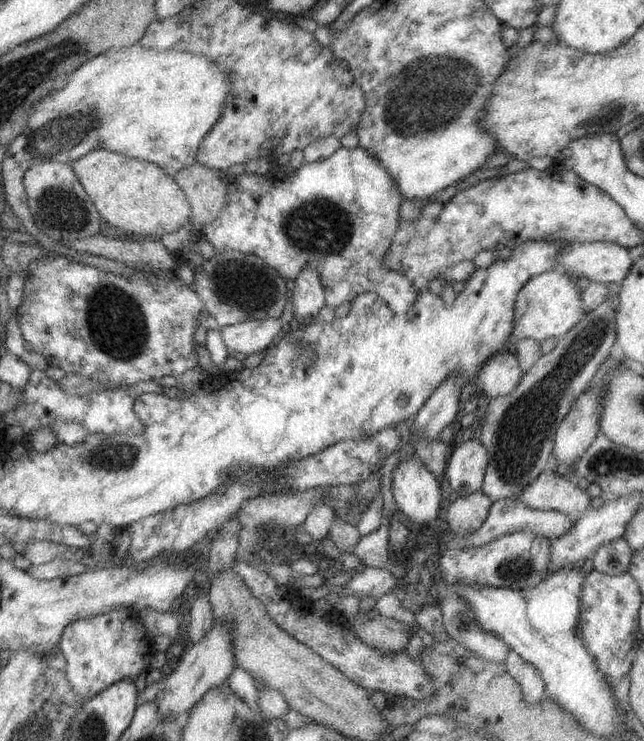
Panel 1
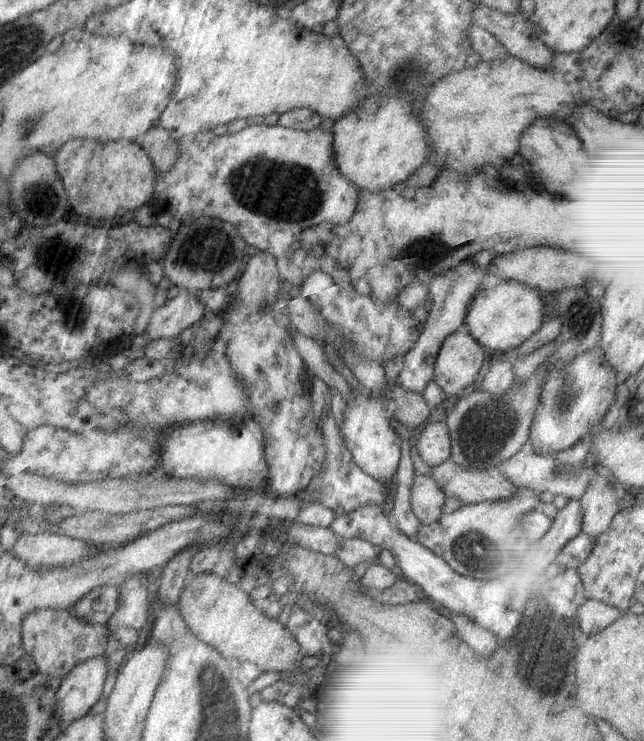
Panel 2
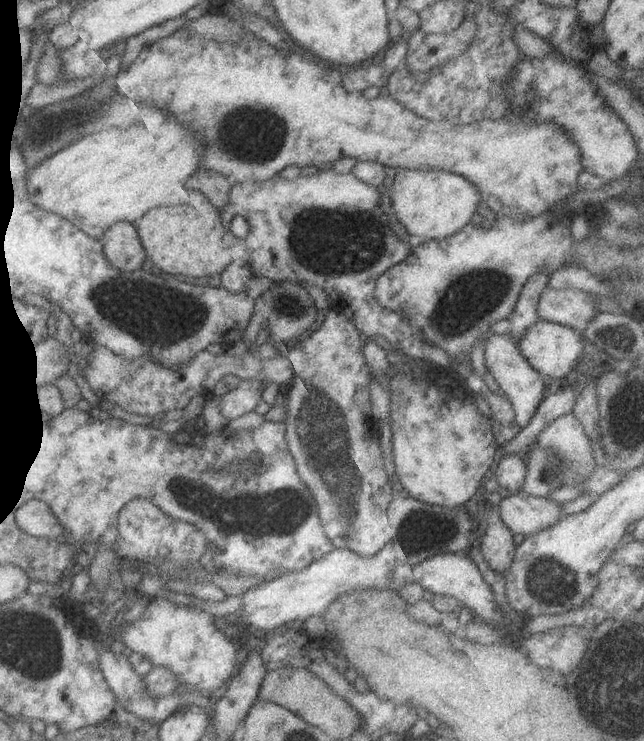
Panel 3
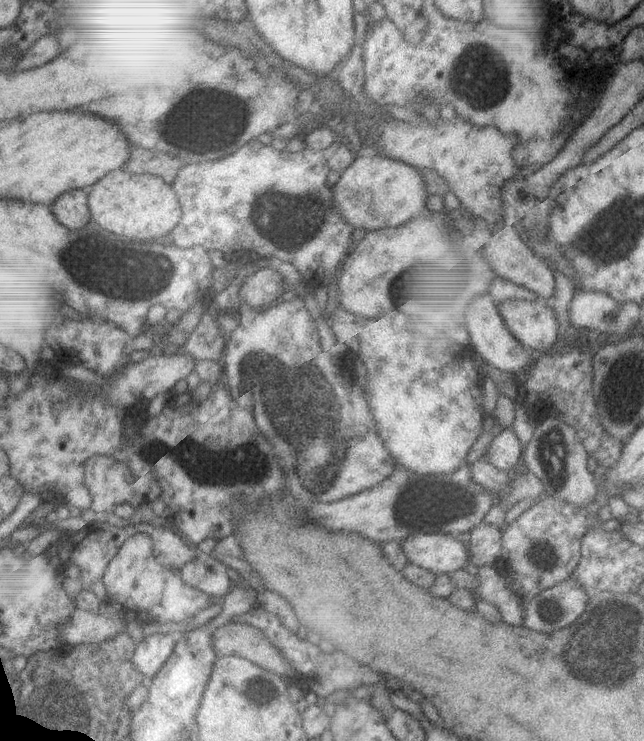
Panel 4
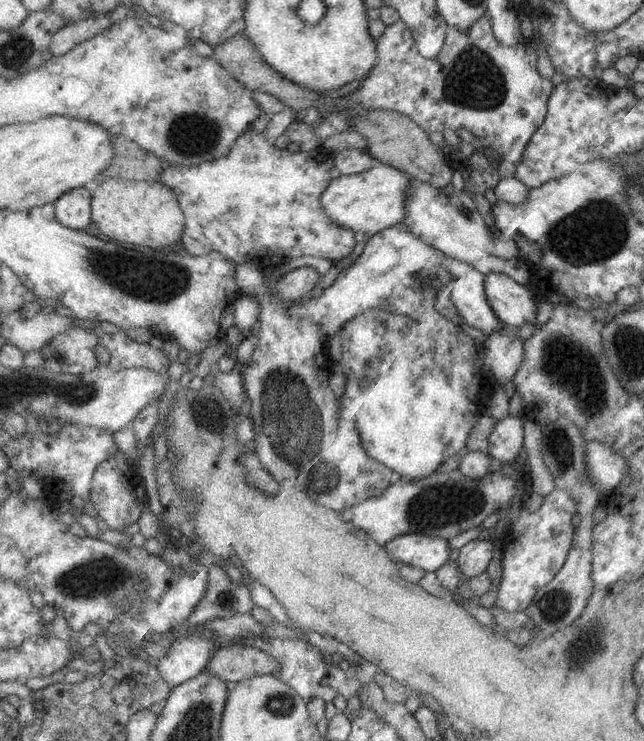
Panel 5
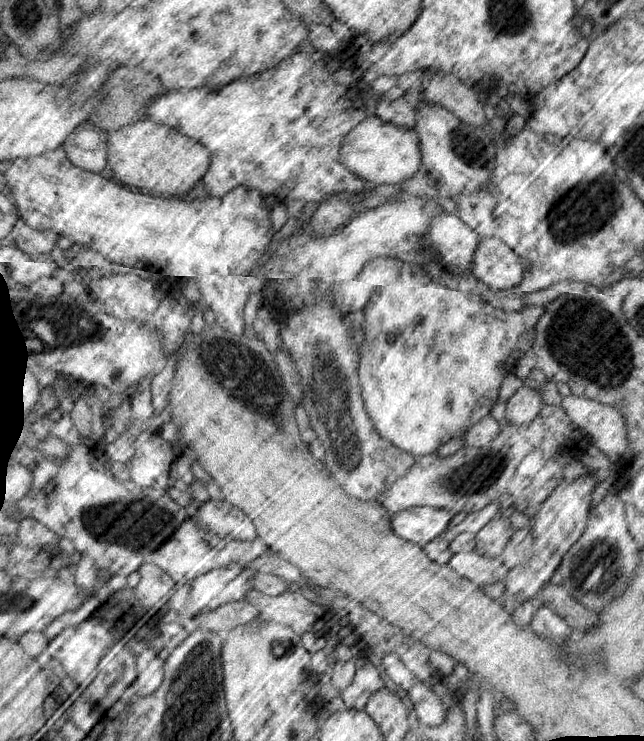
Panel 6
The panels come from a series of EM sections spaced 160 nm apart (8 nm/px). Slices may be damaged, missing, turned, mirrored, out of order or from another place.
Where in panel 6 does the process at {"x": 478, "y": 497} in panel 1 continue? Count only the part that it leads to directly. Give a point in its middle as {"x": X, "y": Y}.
{"x": 491, "y": 540}

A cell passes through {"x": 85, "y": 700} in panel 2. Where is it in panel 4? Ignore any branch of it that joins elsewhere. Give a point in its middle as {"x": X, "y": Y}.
{"x": 149, "y": 655}

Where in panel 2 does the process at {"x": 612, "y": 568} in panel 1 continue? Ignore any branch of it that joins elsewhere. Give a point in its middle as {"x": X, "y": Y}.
{"x": 571, "y": 555}

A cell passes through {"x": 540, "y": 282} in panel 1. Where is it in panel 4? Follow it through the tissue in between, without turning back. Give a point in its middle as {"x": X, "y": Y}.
{"x": 535, "y": 327}

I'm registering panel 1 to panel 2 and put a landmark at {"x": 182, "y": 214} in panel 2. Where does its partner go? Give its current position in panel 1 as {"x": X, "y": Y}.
{"x": 222, "y": 252}

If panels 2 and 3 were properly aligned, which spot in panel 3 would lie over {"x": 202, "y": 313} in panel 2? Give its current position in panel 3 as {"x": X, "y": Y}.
{"x": 285, "y": 383}

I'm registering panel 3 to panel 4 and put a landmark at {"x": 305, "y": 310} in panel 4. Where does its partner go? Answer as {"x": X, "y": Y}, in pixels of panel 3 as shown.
{"x": 351, "y": 333}

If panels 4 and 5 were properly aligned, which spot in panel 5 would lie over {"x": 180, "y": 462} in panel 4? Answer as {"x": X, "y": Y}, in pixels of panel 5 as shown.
{"x": 171, "y": 481}

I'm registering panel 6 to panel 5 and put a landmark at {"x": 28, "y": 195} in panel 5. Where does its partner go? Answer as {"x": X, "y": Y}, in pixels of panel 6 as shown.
{"x": 29, "y": 138}

